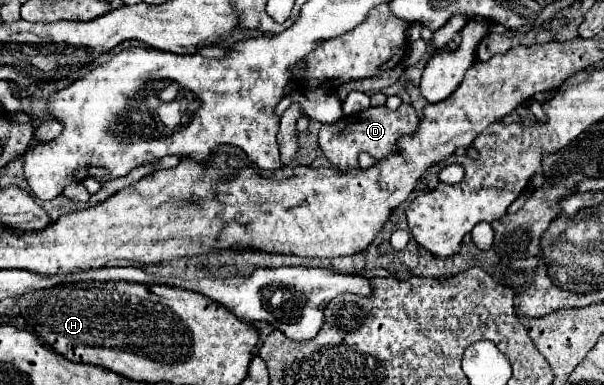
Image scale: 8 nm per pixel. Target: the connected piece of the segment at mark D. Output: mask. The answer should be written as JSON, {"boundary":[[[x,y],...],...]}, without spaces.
{"boundary":[[[401,104],[395,112],[389,110],[387,106],[381,108],[367,108],[363,112],[343,116],[335,124],[325,124],[319,132],[319,148],[323,150],[325,158],[341,172],[349,170],[359,170],[359,154],[367,152],[375,160],[383,160],[391,154],[399,154],[397,142],[403,136],[413,136],[417,130],[419,116],[411,104]]]}

